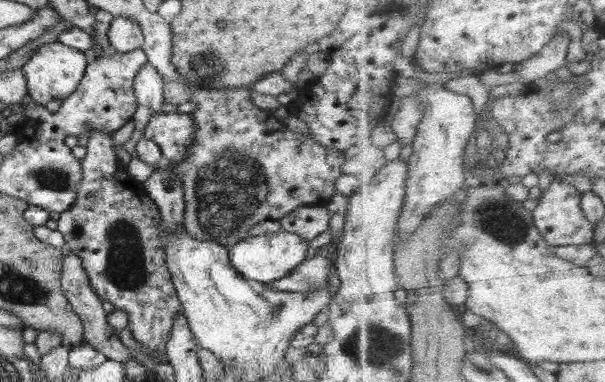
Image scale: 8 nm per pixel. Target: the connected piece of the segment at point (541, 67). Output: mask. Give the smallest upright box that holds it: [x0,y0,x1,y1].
[515,33,573,82]

